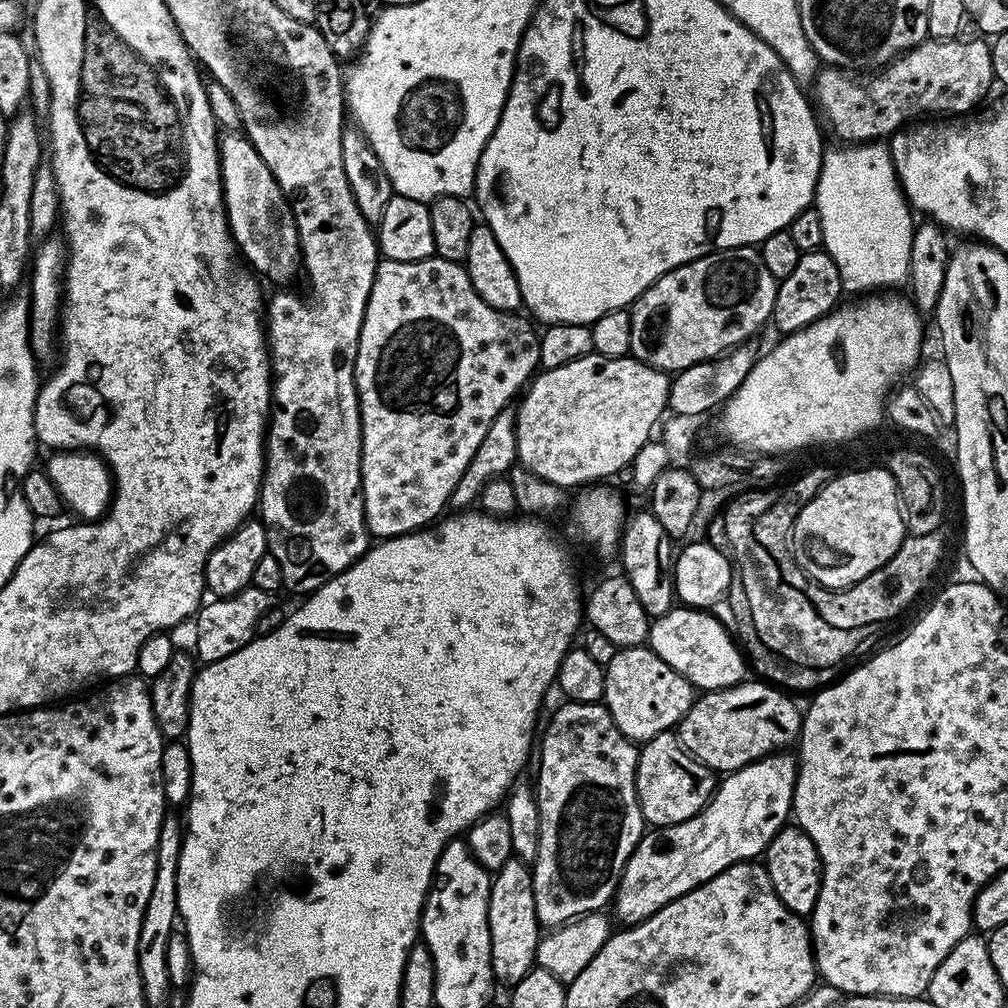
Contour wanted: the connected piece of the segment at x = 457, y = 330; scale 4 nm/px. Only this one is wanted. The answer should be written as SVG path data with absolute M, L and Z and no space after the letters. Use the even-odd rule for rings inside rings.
M435 254L418 262L381 259L377 263L374 286L366 302L366 314L362 322L356 355L356 393L360 399L362 430L360 481L369 537L389 540L395 536L404 536L407 532L419 532L421 528L431 525L445 511L444 507L446 509L449 507L454 486L458 486L462 474L466 474L466 466L470 466L470 458L478 454L478 446L482 446L482 438L486 438L486 430L490 430L490 422L494 422L496 415L513 403L512 399L513 401L517 399L518 393L533 379L537 371L540 362L540 337L537 329L532 329L533 321L527 315L524 315L525 317L520 315L516 312L499 312L494 310L494 306L482 302L478 290L474 290L470 282L468 270L463 263L447 260Z

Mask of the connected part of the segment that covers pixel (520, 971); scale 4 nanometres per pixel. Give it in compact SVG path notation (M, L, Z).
M510 859L492 876L488 899L488 929L492 975L505 986L518 983L536 962L536 947L542 935L534 910L532 869L523 860Z

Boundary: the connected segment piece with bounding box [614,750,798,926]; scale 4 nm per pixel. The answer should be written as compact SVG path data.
M781 750L773 752L771 755L766 755L760 760L752 762L750 765L742 766L736 772L729 772L716 785L716 791L712 793L712 799L702 811L696 816L690 818L688 821L678 822L677 825L670 825L668 828L657 828L655 830L645 831L641 836L640 841L636 844L636 849L630 854L630 858L626 862L624 871L620 874L620 884L616 888L616 895L614 897L614 908L616 904L615 919L621 920L621 925L631 926L634 924L641 924L646 918L650 918L658 910L662 910L670 902L674 902L680 896L685 896L690 890L694 890L700 884L705 884L710 878L717 876L722 870L726 870L732 864L739 864L741 862L752 862L757 858L763 857L767 853L770 842L780 833L781 828L789 823L790 813L792 811L792 795L796 789L796 769L798 767L798 760L795 755L790 754L791 751Z

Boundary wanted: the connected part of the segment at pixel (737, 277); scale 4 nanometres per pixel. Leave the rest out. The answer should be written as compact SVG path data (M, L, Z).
M755 247L713 250L689 264L662 274L649 288L632 301L632 337L630 353L660 372L675 374L698 362L713 360L738 344L751 341L752 335L772 319L778 282Z

